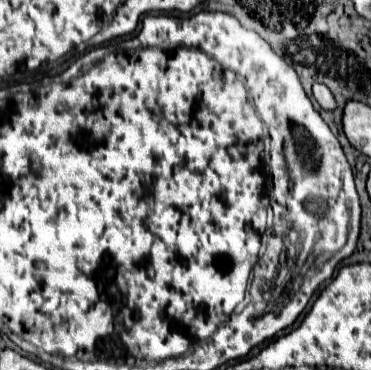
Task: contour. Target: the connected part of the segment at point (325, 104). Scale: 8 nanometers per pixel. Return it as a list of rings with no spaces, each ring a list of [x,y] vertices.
[[[314,84],[312,86],[312,94],[314,94],[314,98],[316,98],[316,102],[324,108],[324,110],[332,110],[336,104],[334,104],[334,96],[332,96],[332,92],[328,90],[328,86],[324,86],[324,84]]]

